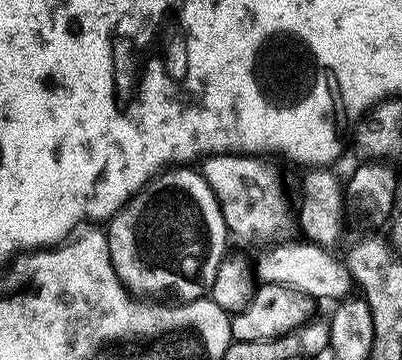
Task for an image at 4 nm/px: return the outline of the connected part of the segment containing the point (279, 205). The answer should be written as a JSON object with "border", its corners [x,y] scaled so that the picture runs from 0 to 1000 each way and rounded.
{"border":[[[557,428],[552,433],[522,433],[500,456],[500,475],[515,500],[515,519],[530,528],[530,539],[545,564],[545,581],[555,586],[555,603],[565,619],[567,647],[607,656],[614,667],[684,667],[674,672],[714,672],[726,664],[724,642],[736,639],[739,611],[724,600],[724,578],[704,547],[704,522],[694,511],[672,511],[664,500],[632,500],[604,481],[607,436],[595,428]]]}

